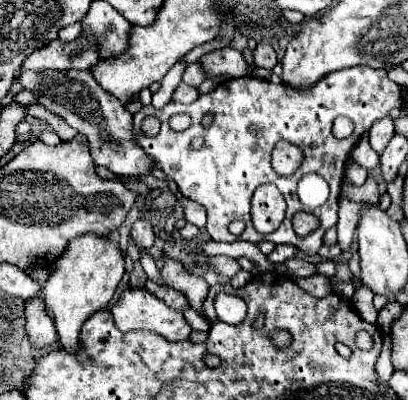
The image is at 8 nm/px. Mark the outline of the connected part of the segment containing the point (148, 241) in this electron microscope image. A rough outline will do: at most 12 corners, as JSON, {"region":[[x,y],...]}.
{"region":[[139,220],[131,228],[131,240],[149,250],[155,244],[151,222]]}

